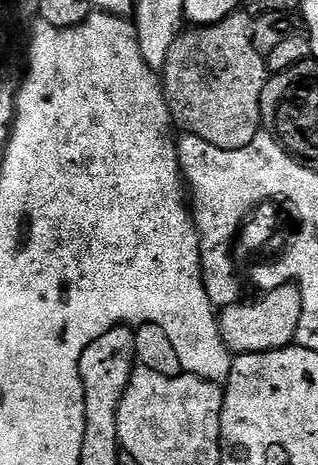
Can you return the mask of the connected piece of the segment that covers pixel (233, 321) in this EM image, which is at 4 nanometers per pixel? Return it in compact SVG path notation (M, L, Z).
M278 285L266 293L268 294L255 305L230 305L218 314L222 341L232 354L259 354L285 349L294 342L301 315L301 295L298 286Z

